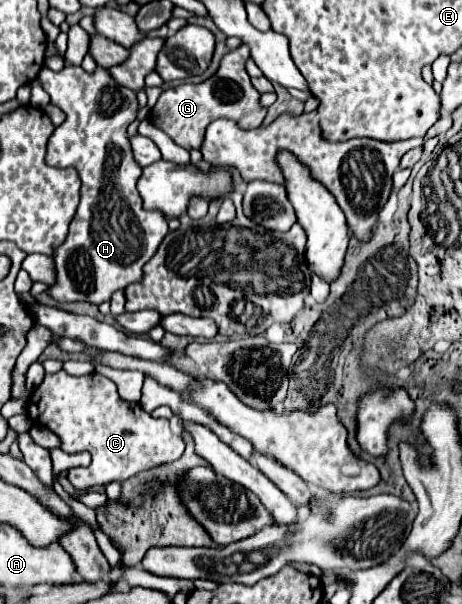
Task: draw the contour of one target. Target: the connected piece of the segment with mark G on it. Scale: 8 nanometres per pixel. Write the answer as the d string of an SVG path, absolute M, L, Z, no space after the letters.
M243 42L239 48L227 52L221 58L217 72L201 84L181 84L175 88L167 88L161 92L155 108L149 114L153 126L163 130L177 146L185 150L199 150L205 140L205 128L217 118L231 118L243 130L259 128L267 108L261 106L261 94L249 80L245 70L245 62L249 58L249 46Z

